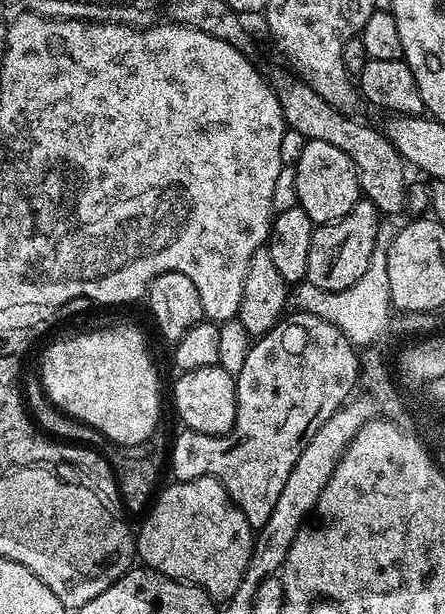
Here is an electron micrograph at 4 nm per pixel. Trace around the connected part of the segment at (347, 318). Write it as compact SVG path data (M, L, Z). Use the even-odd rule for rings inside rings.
M379 221L378 231L376 232L376 248L372 248L372 260L368 260L368 272L352 284L352 288L344 288L340 292L328 292L316 288L308 281L301 281L293 287L292 302L299 311L315 314L328 324L343 330L346 335L352 336L355 343L368 342L364 344L374 344L382 333L386 334L390 329L392 319L392 303L390 301L390 285L388 284L388 252L390 242L394 239L396 226L393 221Z

